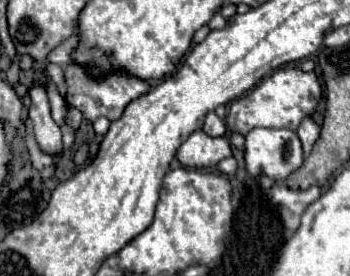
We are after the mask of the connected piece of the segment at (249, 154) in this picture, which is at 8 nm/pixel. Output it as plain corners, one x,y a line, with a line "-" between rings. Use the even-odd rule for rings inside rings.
251,129
245,137
245,163
253,175
285,179
303,163
301,141
289,129

